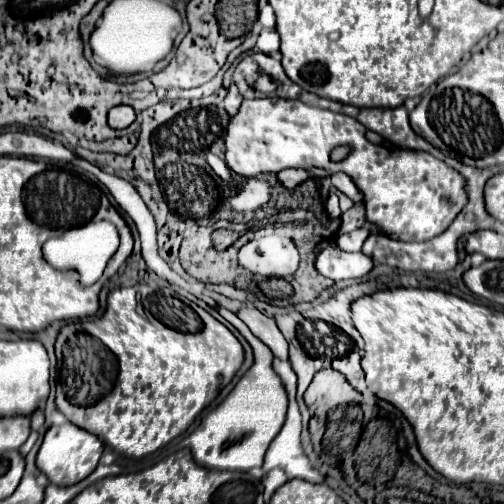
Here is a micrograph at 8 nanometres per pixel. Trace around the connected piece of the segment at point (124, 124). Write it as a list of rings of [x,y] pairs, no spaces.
[[[114,106],[110,112],[108,112],[108,124],[116,130],[122,130],[122,128],[128,128],[132,122],[136,120],[136,112],[132,106]]]

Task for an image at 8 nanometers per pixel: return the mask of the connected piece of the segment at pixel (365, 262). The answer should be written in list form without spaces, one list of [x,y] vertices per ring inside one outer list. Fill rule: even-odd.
[[[328,246],[318,254],[316,268],[322,276],[338,282],[338,280],[352,280],[352,278],[366,276],[374,268],[374,262],[370,256],[364,256],[362,252],[352,254]]]

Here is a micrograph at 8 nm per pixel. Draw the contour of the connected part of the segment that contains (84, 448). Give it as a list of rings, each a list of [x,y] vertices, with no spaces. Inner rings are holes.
[[[62,424],[62,426],[50,426],[44,442],[38,450],[36,456],[36,466],[48,476],[48,480],[52,484],[58,486],[72,486],[80,480],[84,480],[86,476],[90,476],[94,472],[94,468],[98,466],[98,460],[102,456],[102,440],[98,436],[92,436],[90,432],[84,432],[82,428],[78,428],[76,424]]]

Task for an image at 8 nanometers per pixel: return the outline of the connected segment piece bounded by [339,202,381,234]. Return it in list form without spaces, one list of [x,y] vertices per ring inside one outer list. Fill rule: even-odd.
[[[363,202],[355,203],[352,208],[341,216],[340,234],[351,232],[354,229],[366,228],[369,231],[380,233],[381,229],[369,223],[365,218],[365,207]]]

